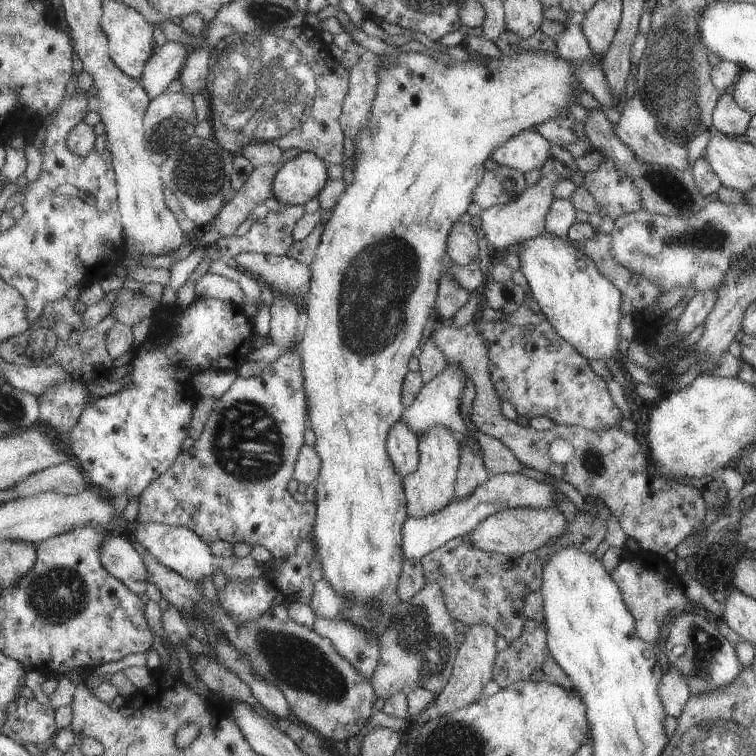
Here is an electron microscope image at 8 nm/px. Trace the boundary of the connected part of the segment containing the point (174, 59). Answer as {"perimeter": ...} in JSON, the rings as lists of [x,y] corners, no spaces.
{"perimeter":[[[169,40],[151,54],[139,78],[139,83],[151,99],[165,91],[171,80],[178,78],[188,51],[185,45]]]}

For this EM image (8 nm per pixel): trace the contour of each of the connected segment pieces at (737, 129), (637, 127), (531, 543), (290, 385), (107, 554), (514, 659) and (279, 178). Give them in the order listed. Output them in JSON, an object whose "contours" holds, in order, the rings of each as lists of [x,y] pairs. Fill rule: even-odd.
{"contours":[[[[729,91],[722,93],[713,110],[712,127],[730,137],[743,136],[749,128],[752,115],[735,102]]],[[[633,93],[633,96],[625,99],[623,110],[619,116],[619,121],[613,126],[613,132],[621,142],[624,142],[637,159],[641,159],[652,165],[661,165],[675,170],[688,169],[687,150],[684,146],[671,144],[665,140],[655,128],[653,116],[645,110],[639,94]]],[[[515,507],[501,508],[487,518],[483,518],[473,530],[469,530],[465,536],[469,538],[467,542],[487,552],[494,552],[505,556],[518,556],[531,552],[540,546],[551,543],[555,538],[559,538],[567,527],[568,523],[563,518],[561,511],[555,508],[531,508]]],[[[296,346],[287,348],[285,352],[271,364],[263,366],[261,373],[258,376],[251,376],[248,378],[236,377],[231,385],[217,400],[213,402],[211,414],[207,416],[203,430],[199,434],[199,438],[193,441],[193,445],[187,450],[183,450],[178,454],[177,460],[174,464],[166,470],[165,473],[158,476],[150,485],[147,485],[142,490],[142,494],[138,495],[138,511],[136,518],[141,522],[156,522],[157,524],[167,524],[167,526],[182,526],[195,531],[206,543],[215,542],[215,540],[222,540],[235,544],[243,542],[249,546],[263,546],[272,558],[284,559],[295,552],[295,548],[299,546],[299,542],[310,537],[311,530],[313,529],[316,508],[314,503],[305,502],[303,504],[295,504],[295,500],[291,498],[291,494],[287,492],[285,484],[291,478],[291,472],[294,472],[294,462],[297,460],[299,449],[303,446],[303,432],[305,431],[305,416],[309,415],[306,403],[306,393],[303,390],[303,377],[302,377],[302,363],[299,358]]],[[[113,532],[103,540],[99,560],[113,578],[119,579],[135,594],[143,596],[147,588],[146,566],[121,533]]],[[[527,618],[523,621],[521,634],[515,640],[510,640],[507,648],[498,652],[498,656],[495,657],[491,678],[495,680],[499,688],[505,688],[519,680],[555,684],[555,686],[561,686],[565,690],[573,689],[570,678],[567,678],[566,672],[555,662],[553,655],[550,653],[546,638],[547,633],[544,622],[535,622]]],[[[301,151],[283,163],[271,182],[271,194],[278,204],[304,205],[326,186],[327,164],[318,155]]]]}

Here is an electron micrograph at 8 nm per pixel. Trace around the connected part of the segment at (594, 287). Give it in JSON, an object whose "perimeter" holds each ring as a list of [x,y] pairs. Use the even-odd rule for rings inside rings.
{"perimeter":[[[539,234],[515,242],[518,245],[519,271],[549,321],[555,334],[568,342],[587,360],[609,360],[617,356],[619,318],[622,318],[623,294],[595,266],[583,250],[569,244],[567,238]]]}

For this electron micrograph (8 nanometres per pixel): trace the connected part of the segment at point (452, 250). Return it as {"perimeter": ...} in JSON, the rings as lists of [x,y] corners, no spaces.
{"perimeter":[[[455,222],[451,226],[451,232],[447,234],[446,250],[449,260],[459,266],[469,264],[473,258],[477,260],[479,250],[477,243],[477,235],[471,225]]]}

